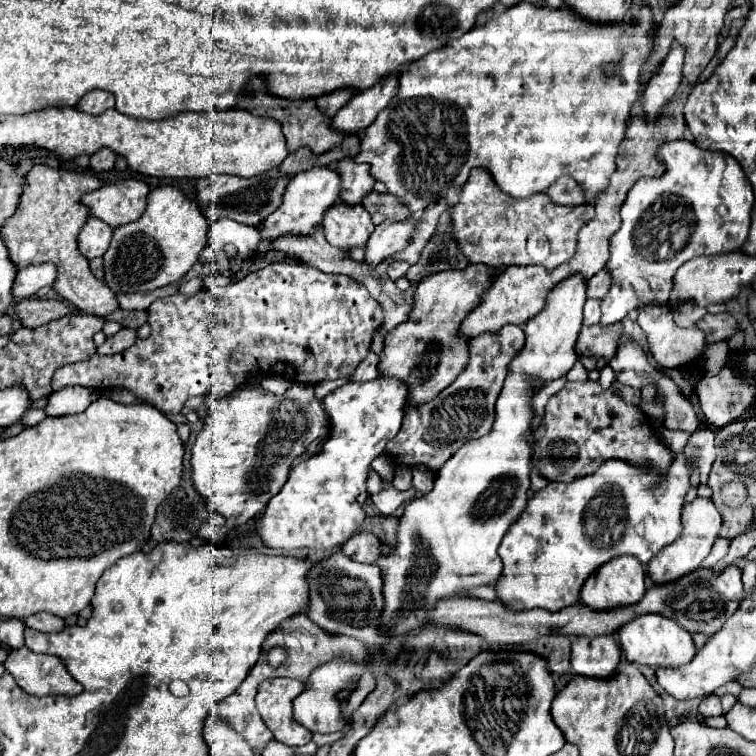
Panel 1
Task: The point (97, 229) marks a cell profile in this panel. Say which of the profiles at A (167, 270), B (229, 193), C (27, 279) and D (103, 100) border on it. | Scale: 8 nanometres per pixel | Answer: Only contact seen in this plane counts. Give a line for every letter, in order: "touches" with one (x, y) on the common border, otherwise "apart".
A: touches (110, 243)
B: apart
C: apart
D: apart

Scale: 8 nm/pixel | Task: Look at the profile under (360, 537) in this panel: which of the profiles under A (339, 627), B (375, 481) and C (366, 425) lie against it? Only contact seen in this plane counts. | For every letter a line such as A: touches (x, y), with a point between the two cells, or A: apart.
A: touches (356, 560)
B: apart
C: touches (349, 536)

